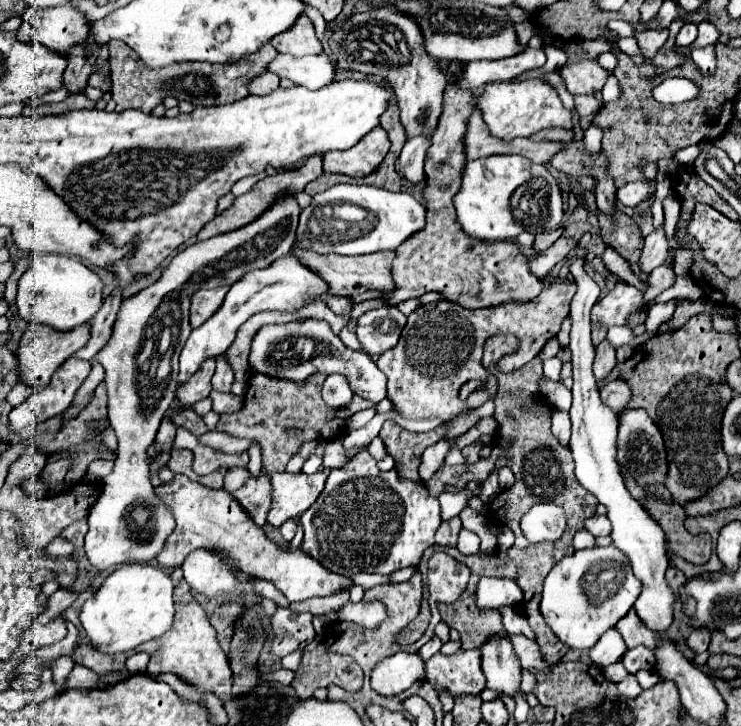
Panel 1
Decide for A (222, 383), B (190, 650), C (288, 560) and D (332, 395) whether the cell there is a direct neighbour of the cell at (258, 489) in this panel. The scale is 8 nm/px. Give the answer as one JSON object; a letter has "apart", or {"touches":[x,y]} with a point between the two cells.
{"A":"apart","B":"apart","C":{"touches":[245,510]},"D":"apart"}

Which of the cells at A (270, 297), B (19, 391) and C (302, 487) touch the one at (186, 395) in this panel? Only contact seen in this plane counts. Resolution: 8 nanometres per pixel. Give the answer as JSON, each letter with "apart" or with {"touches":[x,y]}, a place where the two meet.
{"A":{"touches":[197,370]},"B":"apart","C":"apart"}

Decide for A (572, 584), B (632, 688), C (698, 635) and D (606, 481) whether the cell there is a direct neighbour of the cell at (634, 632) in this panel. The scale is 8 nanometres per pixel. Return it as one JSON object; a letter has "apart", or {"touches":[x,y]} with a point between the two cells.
{"A":{"touches":[623,616]},"B":"apart","C":"apart","D":{"touches":[645,623]}}

